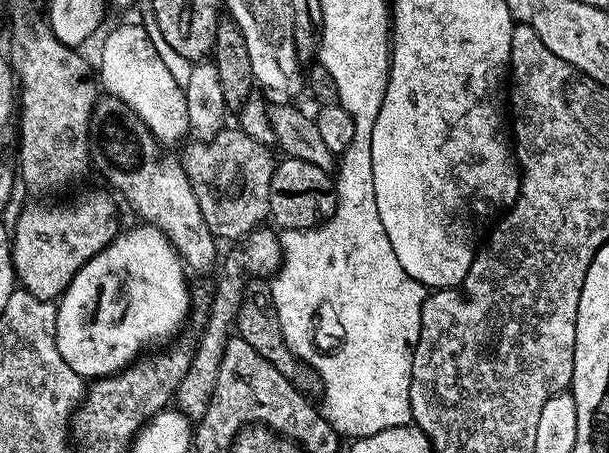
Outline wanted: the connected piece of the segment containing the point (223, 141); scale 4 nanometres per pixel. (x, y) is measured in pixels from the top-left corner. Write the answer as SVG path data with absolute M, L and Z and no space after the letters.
M223 127L212 140L191 140L189 144L180 163L192 183L204 223L223 242L245 238L270 216L269 187L276 164L276 157L270 154L271 146L256 143L256 139L237 127Z

